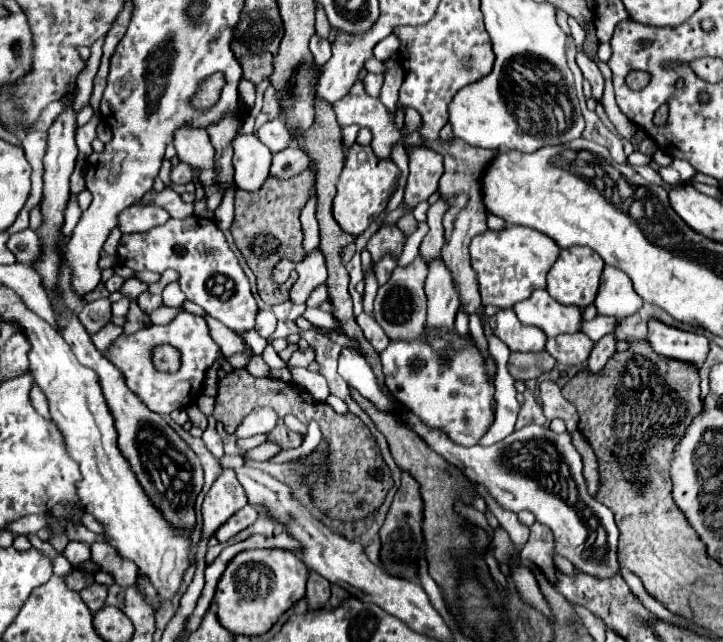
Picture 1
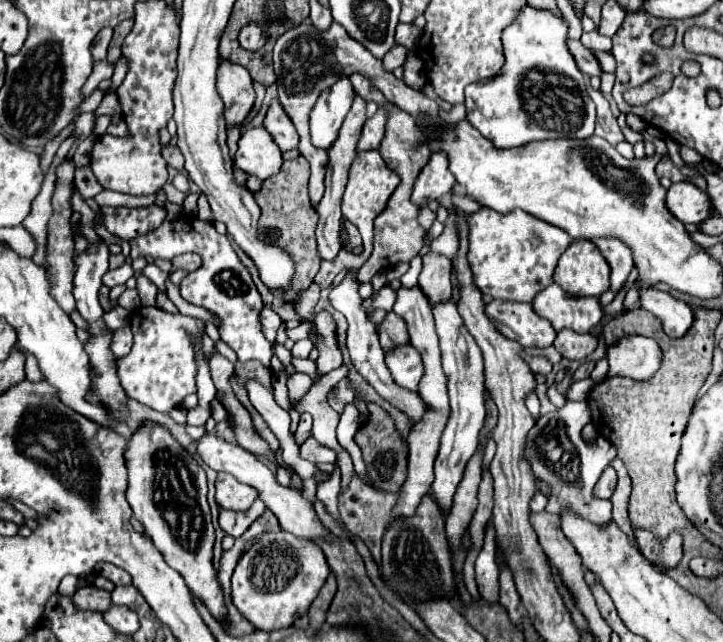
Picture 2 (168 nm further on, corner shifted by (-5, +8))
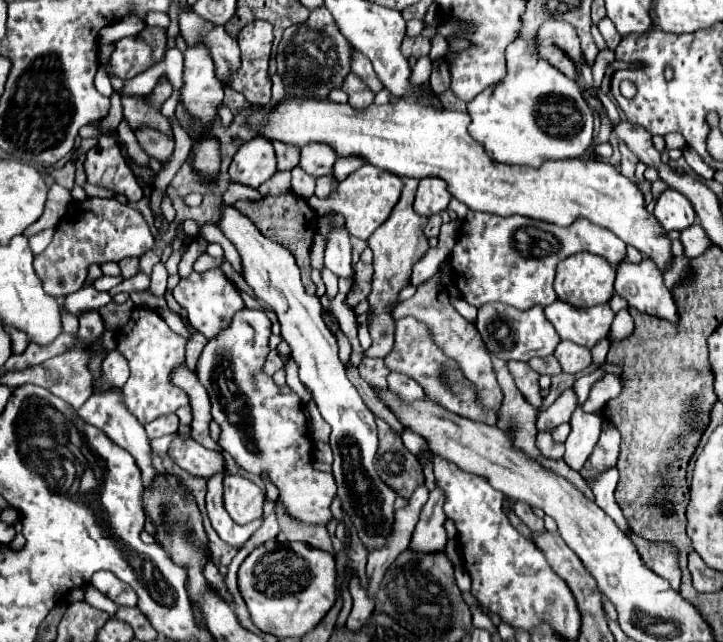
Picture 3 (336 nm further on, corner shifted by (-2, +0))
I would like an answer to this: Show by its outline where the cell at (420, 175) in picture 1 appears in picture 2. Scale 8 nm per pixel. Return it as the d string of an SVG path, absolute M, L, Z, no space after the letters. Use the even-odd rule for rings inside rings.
M443 150L433 152L429 162L421 170L421 176L417 176L411 192L411 202L417 206L425 206L427 202L439 200L443 194L451 192L453 184L455 178L447 168L447 154Z

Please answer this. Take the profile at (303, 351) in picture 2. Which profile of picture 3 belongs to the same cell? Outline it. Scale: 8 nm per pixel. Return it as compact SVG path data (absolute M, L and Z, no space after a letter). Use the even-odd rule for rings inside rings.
M290 360L290 362L284 366L284 370L286 370L286 382L288 382L288 386L290 386L296 394L300 394L300 398L302 398L304 404L308 404L308 402L310 402L310 394L306 392L306 388L302 386L302 382L300 382L300 378L298 378L298 366L296 366L296 362Z

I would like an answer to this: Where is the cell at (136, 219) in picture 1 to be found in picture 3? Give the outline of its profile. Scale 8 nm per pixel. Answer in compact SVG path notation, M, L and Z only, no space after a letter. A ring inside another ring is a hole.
M86 198L68 206L66 216L56 226L50 246L34 258L34 272L38 274L48 296L64 298L82 288L88 266L104 262L120 262L122 258L140 258L154 246L154 236L142 214L116 198Z

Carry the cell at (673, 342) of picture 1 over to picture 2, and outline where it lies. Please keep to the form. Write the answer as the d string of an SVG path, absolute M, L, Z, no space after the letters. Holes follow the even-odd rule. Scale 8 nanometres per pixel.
M655 288L641 290L641 306L659 318L669 338L685 336L689 332L689 326L695 322L695 314L685 302L679 302L667 292L659 292Z

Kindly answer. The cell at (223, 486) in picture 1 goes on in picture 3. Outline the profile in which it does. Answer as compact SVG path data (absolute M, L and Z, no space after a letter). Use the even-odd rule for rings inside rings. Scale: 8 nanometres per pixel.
M244 476L224 478L224 504L228 514L236 524L248 524L256 518L262 518L262 488Z

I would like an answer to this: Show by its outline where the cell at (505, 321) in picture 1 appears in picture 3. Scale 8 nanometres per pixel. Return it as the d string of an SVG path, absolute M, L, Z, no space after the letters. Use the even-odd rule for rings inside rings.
M488 302L486 306L478 308L476 326L478 326L478 332L480 332L486 348L490 350L490 354L494 354L496 358L500 358L504 362L508 362L508 360L528 362L534 356L540 356L540 358L550 356L560 342L560 336L556 334L554 326L546 320L542 306L518 310L514 306L502 304L502 302Z

